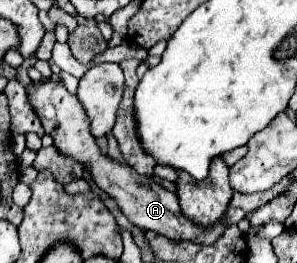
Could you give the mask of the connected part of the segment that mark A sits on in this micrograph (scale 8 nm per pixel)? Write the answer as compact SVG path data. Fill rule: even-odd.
M42 79L40 83L30 83L26 87L26 95L28 95L30 107L42 121L44 131L54 139L54 147L58 147L58 151L62 155L72 157L74 161L82 163L90 171L92 181L116 201L116 205L120 207L120 211L126 215L126 219L132 225L136 225L142 231L154 231L154 233L164 235L174 241L196 239L198 243L210 245L210 243L214 243L214 239L218 239L218 233L214 229L196 227L182 215L178 197L172 191L164 189L150 177L138 175L132 167L102 155L96 145L96 139L90 133L90 121L86 119L86 111L82 107L82 103L78 101L76 95L68 93L62 83L56 83L52 79Z

